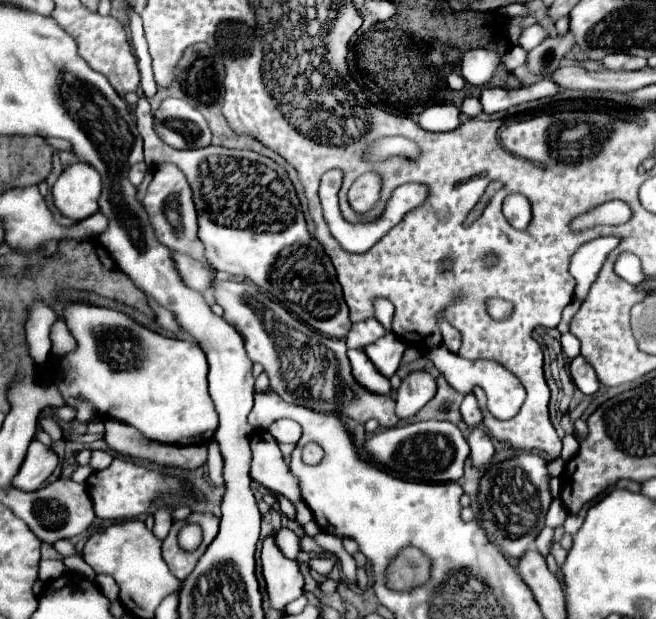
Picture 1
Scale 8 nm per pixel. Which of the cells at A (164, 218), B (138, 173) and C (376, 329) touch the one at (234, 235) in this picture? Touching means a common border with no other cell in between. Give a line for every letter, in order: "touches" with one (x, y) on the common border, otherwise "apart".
A: touches (192, 201)
B: touches (147, 165)
C: touches (348, 330)

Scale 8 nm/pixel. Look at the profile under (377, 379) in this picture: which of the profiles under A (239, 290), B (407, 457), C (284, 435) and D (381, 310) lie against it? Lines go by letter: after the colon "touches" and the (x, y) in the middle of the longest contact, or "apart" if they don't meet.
A: touches (359, 380)
B: apart
C: apart
D: apart

